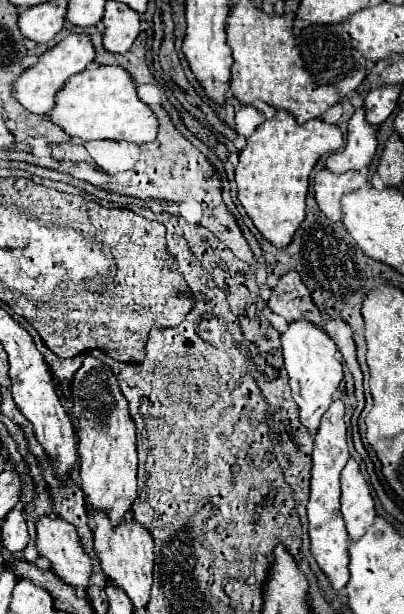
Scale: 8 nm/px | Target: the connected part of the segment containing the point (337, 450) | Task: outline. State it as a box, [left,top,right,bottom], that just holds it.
[306,399,350,591]

